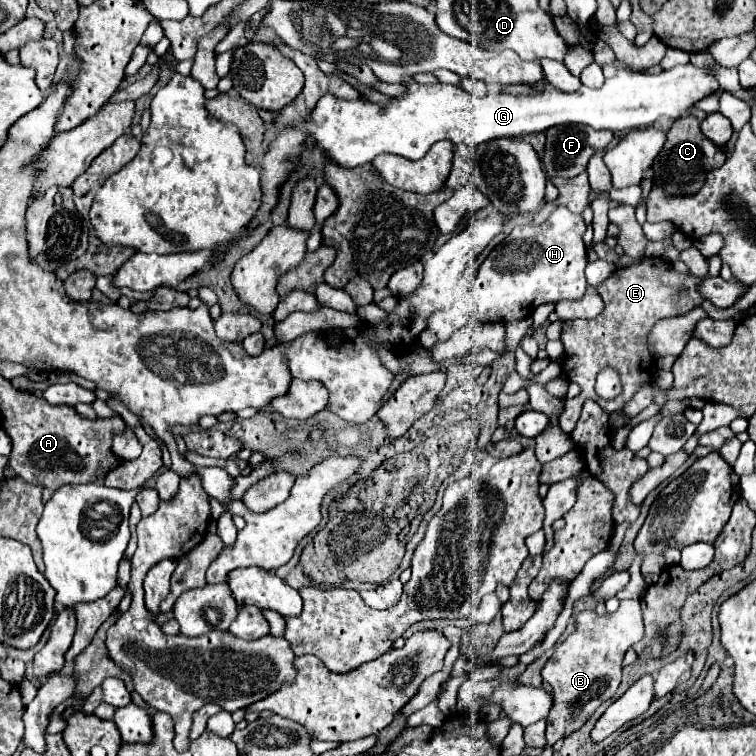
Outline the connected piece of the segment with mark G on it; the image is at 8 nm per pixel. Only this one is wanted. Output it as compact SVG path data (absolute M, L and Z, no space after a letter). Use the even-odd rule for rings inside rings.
M614 59L614 67L616 67L616 75L606 79L606 83L600 89L592 89L582 85L578 91L560 91L560 89L544 89L542 93L536 95L510 95L504 91L490 91L484 97L472 97L468 91L464 91L460 85L448 85L448 83L436 83L436 85L420 85L416 81L406 81L408 83L408 95L406 97L396 97L390 105L380 107L376 103L368 103L368 101L346 101L346 99L336 99L336 97L322 97L314 109L314 113L310 115L310 119L302 125L294 125L284 129L268 147L268 151L258 159L258 167L262 173L262 189L264 189L264 201L260 211L256 213L254 221L248 225L246 233L260 225L270 209L276 205L276 197L278 197L278 187L286 181L292 163L296 163L298 155L300 155L300 147L308 141L314 139L314 143L320 147L322 153L326 153L330 159L334 159L338 165L344 167L358 167L364 163L370 163L376 155L380 153L396 153L402 155L406 159L422 159L426 155L426 151L442 139L456 143L464 143L468 147L478 147L480 143L498 139L498 137L520 137L520 135L532 135L532 133L540 133L546 131L548 127L554 125L568 125L568 123L582 123L582 125L590 125L594 129L610 129L610 131L622 131L622 129L642 129L642 127L650 127L656 119L660 117L670 117L670 119L680 119L688 115L688 109L702 97L712 95L720 89L718 81L714 81L714 77L710 75L710 71L706 69L698 69L692 63L688 65L680 65L668 71L662 71L658 75L650 75L650 73L634 73L630 71L622 61Z

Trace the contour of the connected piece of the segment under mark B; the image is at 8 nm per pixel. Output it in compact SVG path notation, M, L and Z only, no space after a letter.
M622 601L618 611L598 615L596 611L580 611L576 615L576 629L542 667L542 679L550 683L554 705L548 713L546 741L554 745L558 739L578 731L588 717L610 697L614 697L622 679L624 653L642 639L642 611L640 601Z

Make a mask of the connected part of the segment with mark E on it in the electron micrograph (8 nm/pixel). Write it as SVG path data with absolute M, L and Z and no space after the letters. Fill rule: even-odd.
M650 257L640 263L634 263L630 267L618 267L600 287L598 293L604 301L604 311L590 321L564 321L562 327L562 343L566 353L564 373L568 381L574 381L580 385L580 395L574 399L566 399L564 409L560 413L560 427L564 433L572 433L582 403L586 399L594 399L598 405L602 405L608 413L614 413L620 409L636 391L638 385L646 381L656 379L656 361L650 359L650 353L646 353L646 333L652 329L652 325L658 319L672 317L672 315L685 315L692 309L701 305L704 298L698 293L698 285L702 278L694 275L680 275L672 269L670 263ZM612 367L618 371L622 381L622 393L610 401L602 399L594 391L596 377L600 369Z

